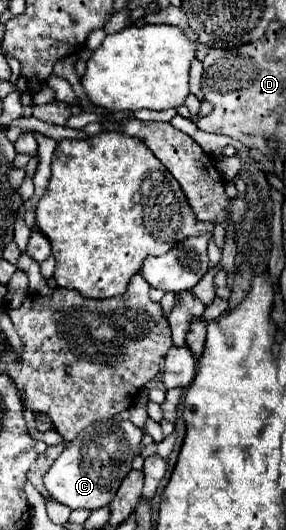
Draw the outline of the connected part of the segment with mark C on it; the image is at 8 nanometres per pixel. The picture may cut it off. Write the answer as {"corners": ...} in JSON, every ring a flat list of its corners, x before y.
{"corners":[[97,421,83,429,79,437,67,443,65,451,43,475,43,483,49,497,67,505,69,509,99,509,111,503,115,491,119,489,123,477,131,471,131,461,135,449,143,439,143,429,135,427,131,421]]}

